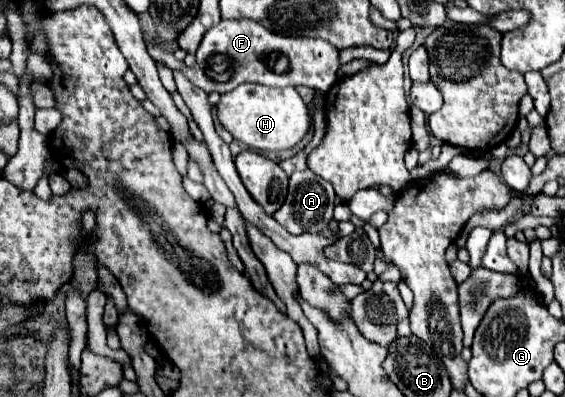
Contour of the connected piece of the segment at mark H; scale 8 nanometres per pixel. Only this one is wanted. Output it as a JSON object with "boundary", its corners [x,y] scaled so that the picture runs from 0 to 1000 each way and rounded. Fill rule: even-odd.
{"boundary":[[[430,212],[412,232],[395,237],[384,262],[388,307],[412,338],[416,353],[437,363],[448,378],[508,378],[536,353],[547,332],[547,272],[519,217],[476,222],[458,212]]]}

